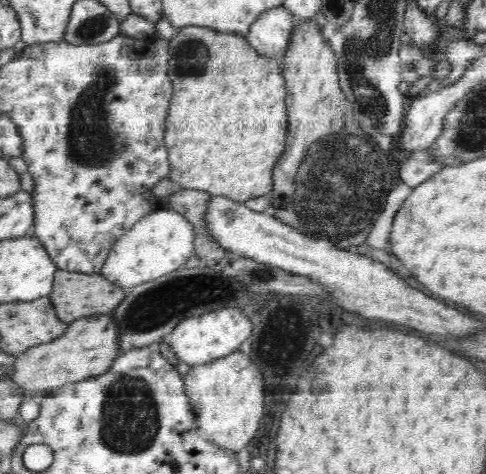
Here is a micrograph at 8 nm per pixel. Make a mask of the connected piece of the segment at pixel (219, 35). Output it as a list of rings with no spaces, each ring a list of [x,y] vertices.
[[[185,26],[177,30],[177,36],[170,41],[169,73],[173,74],[173,97],[164,138],[169,150],[168,178],[180,189],[204,190],[234,199],[234,202],[270,196],[273,168],[285,149],[289,127],[282,61],[262,58],[241,35],[206,26]]]

